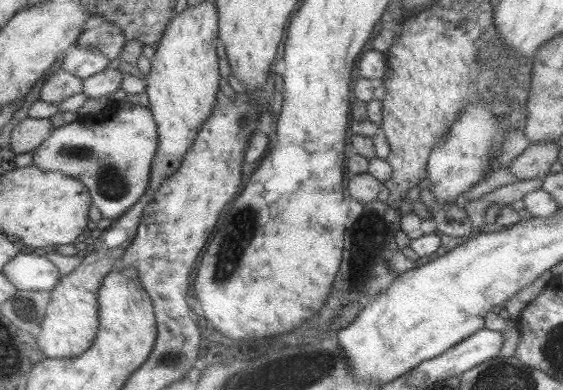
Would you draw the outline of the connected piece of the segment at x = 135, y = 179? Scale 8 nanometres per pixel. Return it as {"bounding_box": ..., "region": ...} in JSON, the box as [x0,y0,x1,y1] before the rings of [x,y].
{"bounding_box":[32,101,160,221],"region":[[[122,101],[114,102],[95,114],[84,115],[79,121],[53,130],[51,136],[34,150],[32,164],[45,172],[62,172],[81,180],[89,188],[94,206],[100,210],[101,216],[116,221],[136,205],[148,191],[152,164],[160,146],[158,127],[150,107],[137,106],[130,102],[126,104],[122,104]]]}

